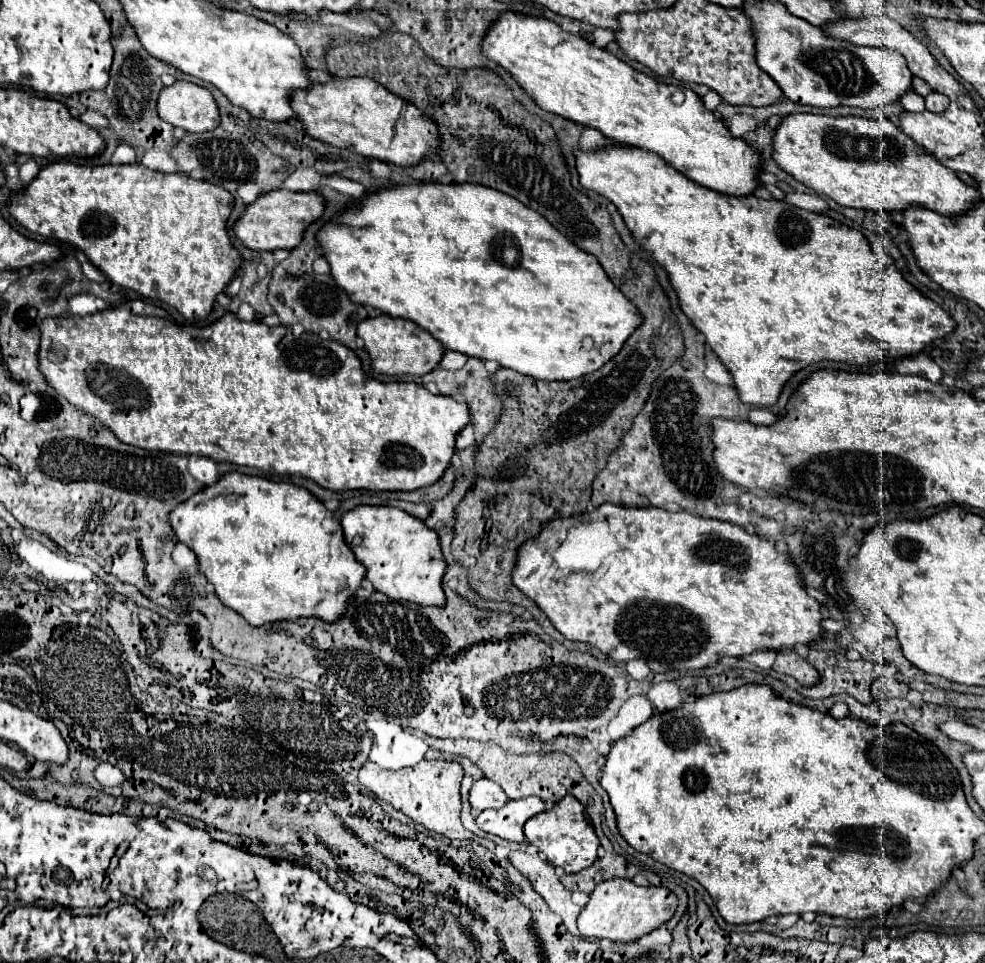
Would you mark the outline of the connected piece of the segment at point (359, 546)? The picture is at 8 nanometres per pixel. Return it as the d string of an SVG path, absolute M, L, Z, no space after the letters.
M360 505L342 517L346 543L354 551L360 563L366 565L366 579L376 591L404 599L418 605L444 607L442 577L446 573L446 559L440 549L440 539L434 529L422 525L410 513L398 507L370 507Z

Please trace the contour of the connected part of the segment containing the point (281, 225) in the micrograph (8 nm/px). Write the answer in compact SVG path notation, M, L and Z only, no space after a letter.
M288 189L268 191L260 195L252 205L248 205L240 221L234 225L234 233L246 247L256 251L294 249L302 243L302 237L308 225L322 215L324 205L326 205L326 199L316 191L310 191L310 193L294 193Z

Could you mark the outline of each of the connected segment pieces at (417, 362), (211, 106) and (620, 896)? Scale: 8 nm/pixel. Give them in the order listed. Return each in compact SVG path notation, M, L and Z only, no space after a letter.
M378 315L360 321L358 337L364 339L374 373L380 375L426 375L438 367L444 355L444 347L422 327L406 319L394 319L390 315Z
M178 81L172 87L164 87L158 97L158 115L190 133L206 133L218 127L220 113L212 93L196 83Z
M608 879L598 883L590 893L590 901L578 917L578 929L584 937L606 937L618 943L628 943L668 923L676 907L678 899L666 887L640 887L630 879Z

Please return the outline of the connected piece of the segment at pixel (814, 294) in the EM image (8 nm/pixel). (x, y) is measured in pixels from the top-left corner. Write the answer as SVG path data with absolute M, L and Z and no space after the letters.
M614 145L614 147L602 149L602 151L576 151L576 167L580 173L582 187L588 191L596 191L596 193L604 195L606 199L610 199L618 207L620 215L624 217L624 223L628 225L628 229L632 231L636 241L668 271L670 283L680 297L682 311L690 317L694 327L706 335L706 343L718 355L718 359L726 365L726 369L732 373L738 395L748 405L766 405L766 407L774 405L782 393L782 387L788 383L788 379L796 371L800 371L812 363L842 361L842 363L850 363L850 365L863 366L875 364L886 357L894 361L894 359L908 357L912 353L922 353L934 341L944 339L954 331L952 317L938 303L924 297L914 285L910 285L902 277L902 273L896 269L894 259L890 255L874 253L868 247L868 241L864 239L864 235L860 231L856 231L844 223L838 223L828 215L810 213L810 211L804 211L800 207L790 205L790 203L786 209L786 205L780 201L770 201L770 205L766 205L768 201L760 201L756 197L742 197L740 199L740 197L728 197L728 195L716 193L712 189L706 189L706 187L690 181L688 177L678 173L672 165L668 165L662 157L656 157L656 153L636 149L636 147Z

